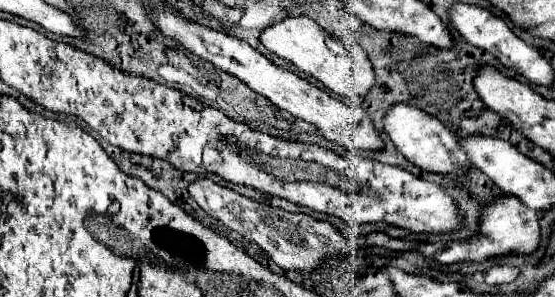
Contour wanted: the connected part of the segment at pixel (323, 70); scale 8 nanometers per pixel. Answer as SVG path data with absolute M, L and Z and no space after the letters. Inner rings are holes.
M307 16L285 18L281 22L275 22L267 26L265 32L261 32L259 40L269 52L293 62L299 70L317 78L335 94L343 94L347 98L361 98L369 92L369 88L375 82L373 66L361 46L343 44L335 40L331 34L327 34L319 24L315 24Z

